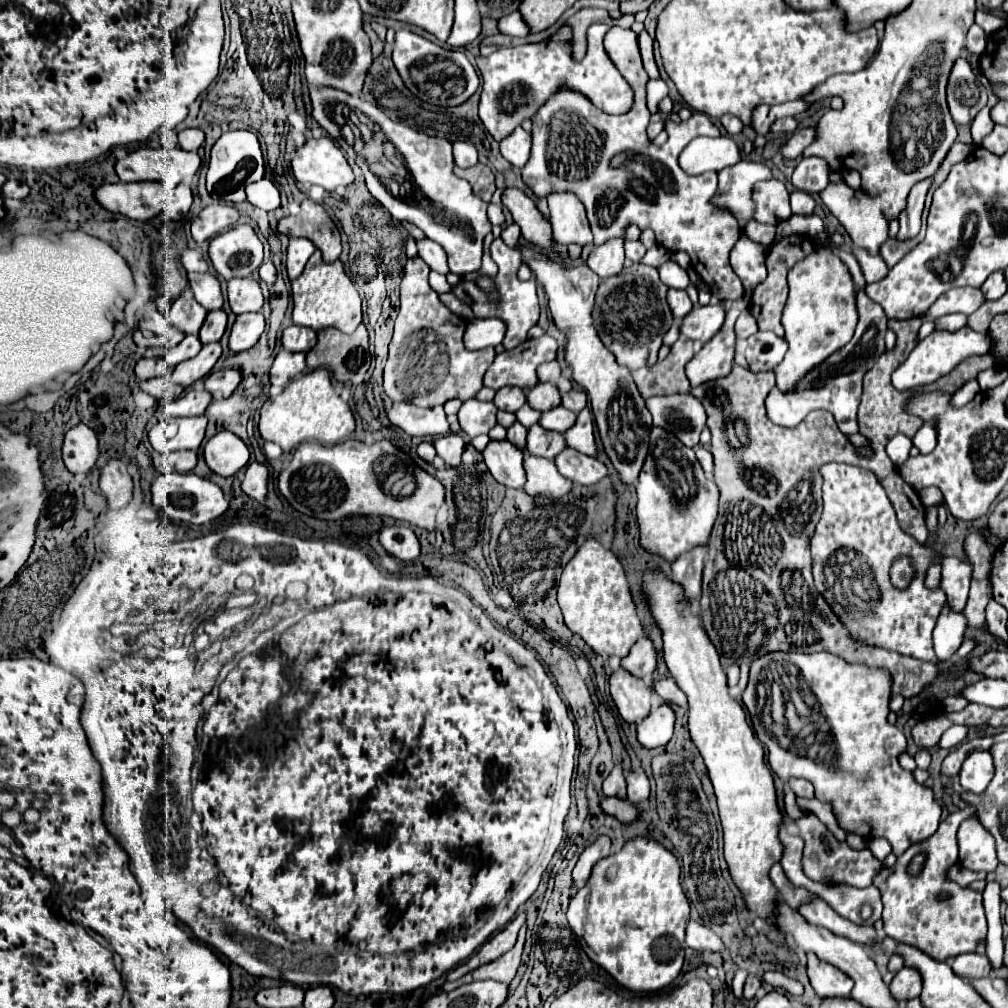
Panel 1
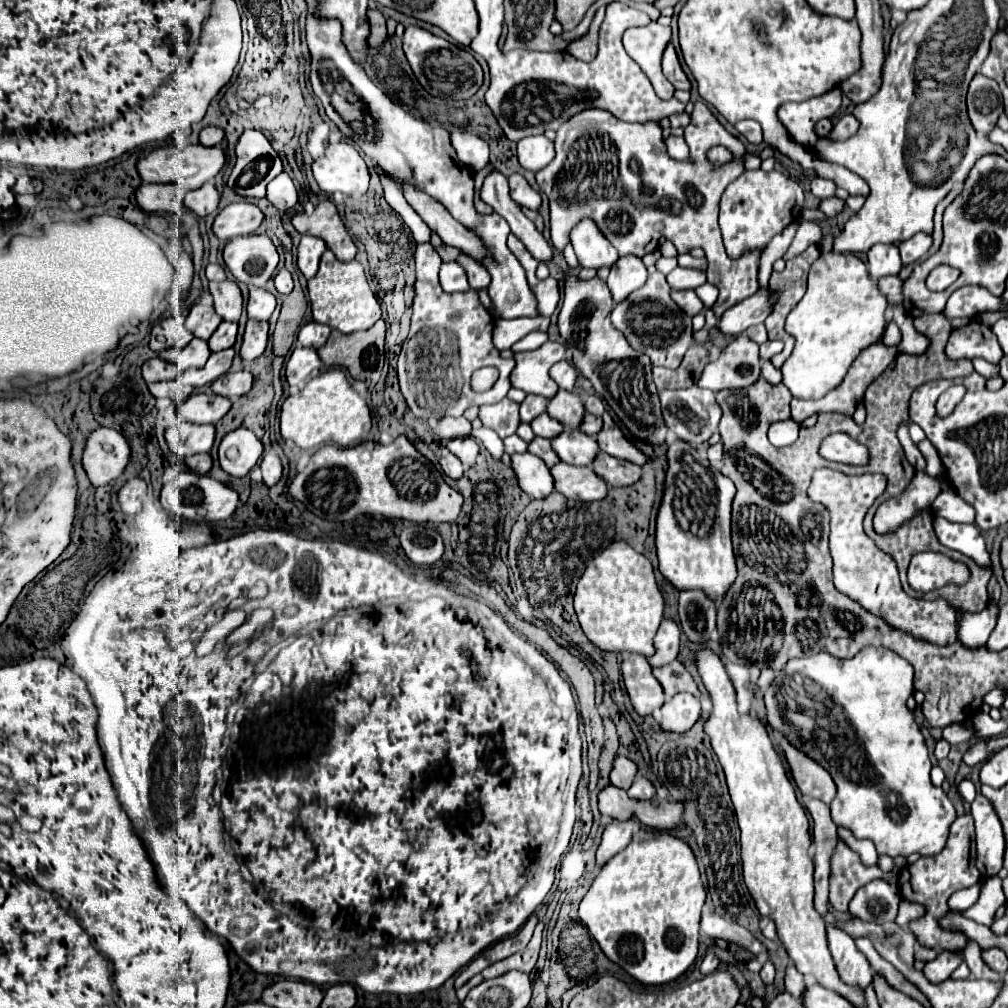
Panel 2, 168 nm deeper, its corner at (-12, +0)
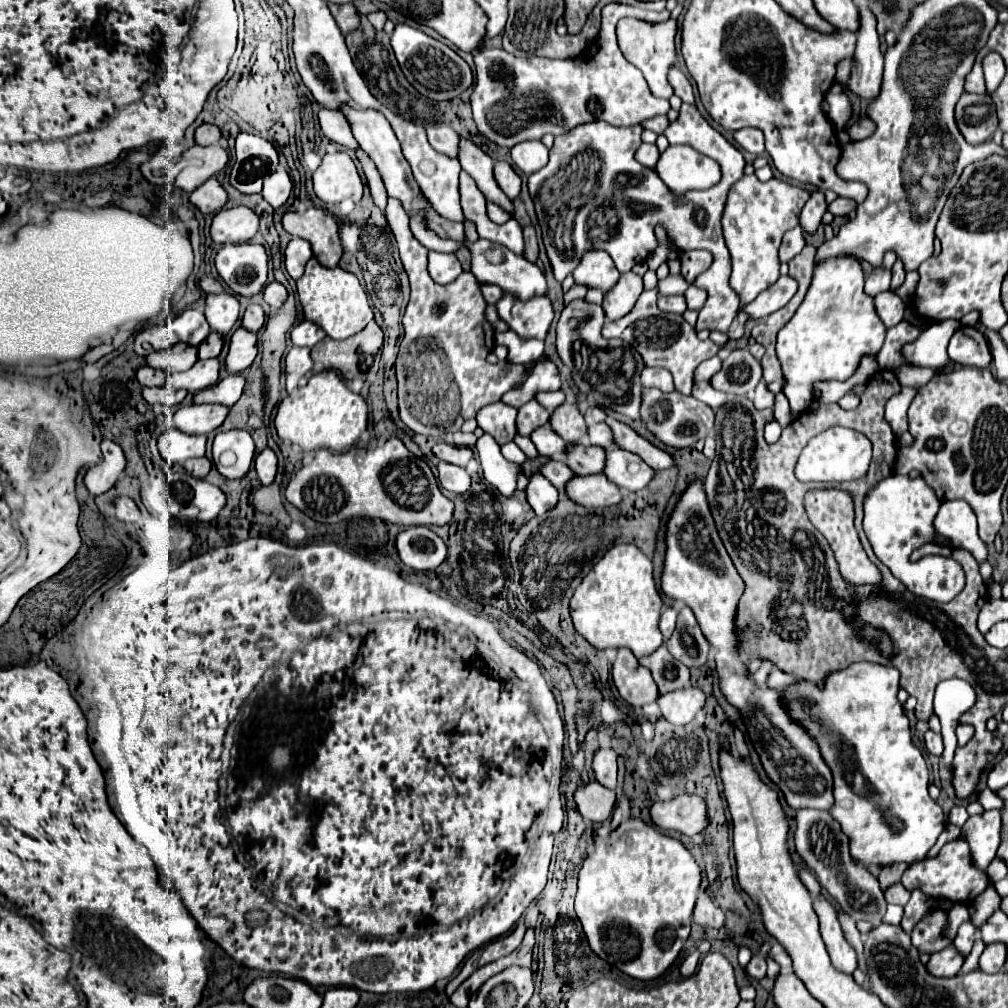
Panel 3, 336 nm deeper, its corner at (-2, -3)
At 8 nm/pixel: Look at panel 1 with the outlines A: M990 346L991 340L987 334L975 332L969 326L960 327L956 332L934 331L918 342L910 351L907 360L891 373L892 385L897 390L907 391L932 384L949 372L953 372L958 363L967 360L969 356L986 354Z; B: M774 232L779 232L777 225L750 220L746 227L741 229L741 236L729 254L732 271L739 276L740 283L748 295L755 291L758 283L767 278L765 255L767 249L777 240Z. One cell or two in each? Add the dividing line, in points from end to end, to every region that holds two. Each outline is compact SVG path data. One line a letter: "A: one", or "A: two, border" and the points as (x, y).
A: one
B: two, border (744, 228), (745, 233), (751, 239), (767, 248)

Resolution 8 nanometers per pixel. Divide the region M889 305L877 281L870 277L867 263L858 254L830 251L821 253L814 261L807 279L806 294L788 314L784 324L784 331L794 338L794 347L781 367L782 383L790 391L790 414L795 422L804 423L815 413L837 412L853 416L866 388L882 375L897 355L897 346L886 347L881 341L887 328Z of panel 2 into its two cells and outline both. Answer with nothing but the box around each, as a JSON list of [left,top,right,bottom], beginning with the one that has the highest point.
[[781,251,890,401],[791,342,897,423]]

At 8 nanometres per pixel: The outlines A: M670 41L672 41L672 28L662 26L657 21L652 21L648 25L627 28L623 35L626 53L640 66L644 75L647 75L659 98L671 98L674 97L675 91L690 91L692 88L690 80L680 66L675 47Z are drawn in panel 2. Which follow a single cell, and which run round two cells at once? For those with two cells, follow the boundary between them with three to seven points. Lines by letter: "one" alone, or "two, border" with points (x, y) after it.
A: two, border (670, 42), (662, 52), (660, 65), (663, 75), (675, 90)

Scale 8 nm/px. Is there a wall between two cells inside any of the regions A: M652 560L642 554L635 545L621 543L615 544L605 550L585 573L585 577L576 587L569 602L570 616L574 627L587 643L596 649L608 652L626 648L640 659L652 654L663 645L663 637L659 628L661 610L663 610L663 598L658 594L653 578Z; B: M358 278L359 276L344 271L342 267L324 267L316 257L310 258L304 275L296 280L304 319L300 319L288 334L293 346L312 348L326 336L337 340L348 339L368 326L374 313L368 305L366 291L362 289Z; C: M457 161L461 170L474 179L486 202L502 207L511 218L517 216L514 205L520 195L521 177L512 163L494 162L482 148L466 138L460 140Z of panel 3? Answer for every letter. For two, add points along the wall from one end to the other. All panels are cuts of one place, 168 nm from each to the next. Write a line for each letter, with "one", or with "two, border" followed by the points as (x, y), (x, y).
A: one
B: two, border (304, 319), (314, 322), (327, 335)
C: two, border (495, 162), (492, 167), (493, 177), (499, 188), (514, 202)

